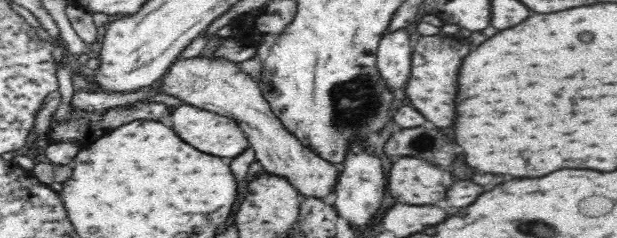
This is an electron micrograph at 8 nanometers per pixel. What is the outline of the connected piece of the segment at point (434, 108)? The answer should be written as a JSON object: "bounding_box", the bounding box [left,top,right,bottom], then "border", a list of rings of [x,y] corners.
{"bounding_box":[406,34,470,128],"border":[[[441,34],[421,36],[412,49],[410,58],[410,78],[406,82],[406,96],[410,104],[426,116],[432,124],[440,128],[452,126],[454,120],[454,98],[456,98],[456,80],[458,80],[458,68],[462,58],[470,52],[470,46],[462,44],[456,38],[446,38]]]}

